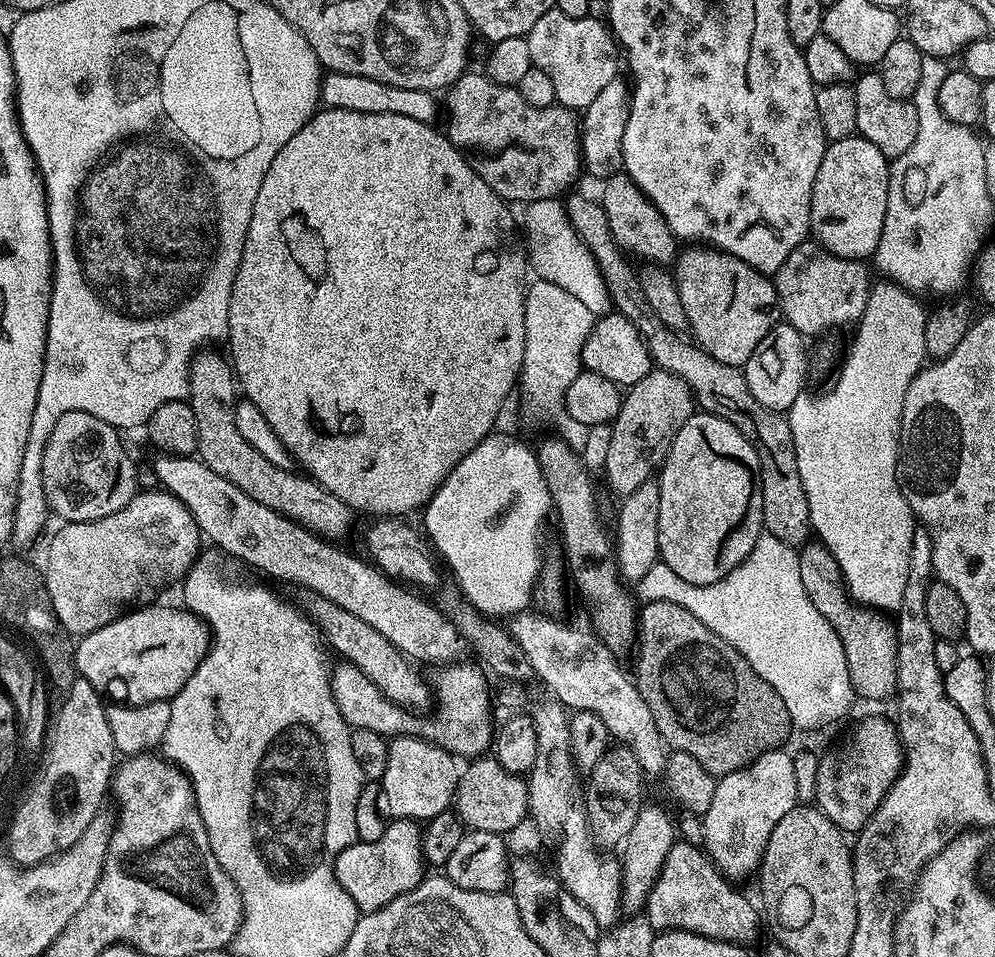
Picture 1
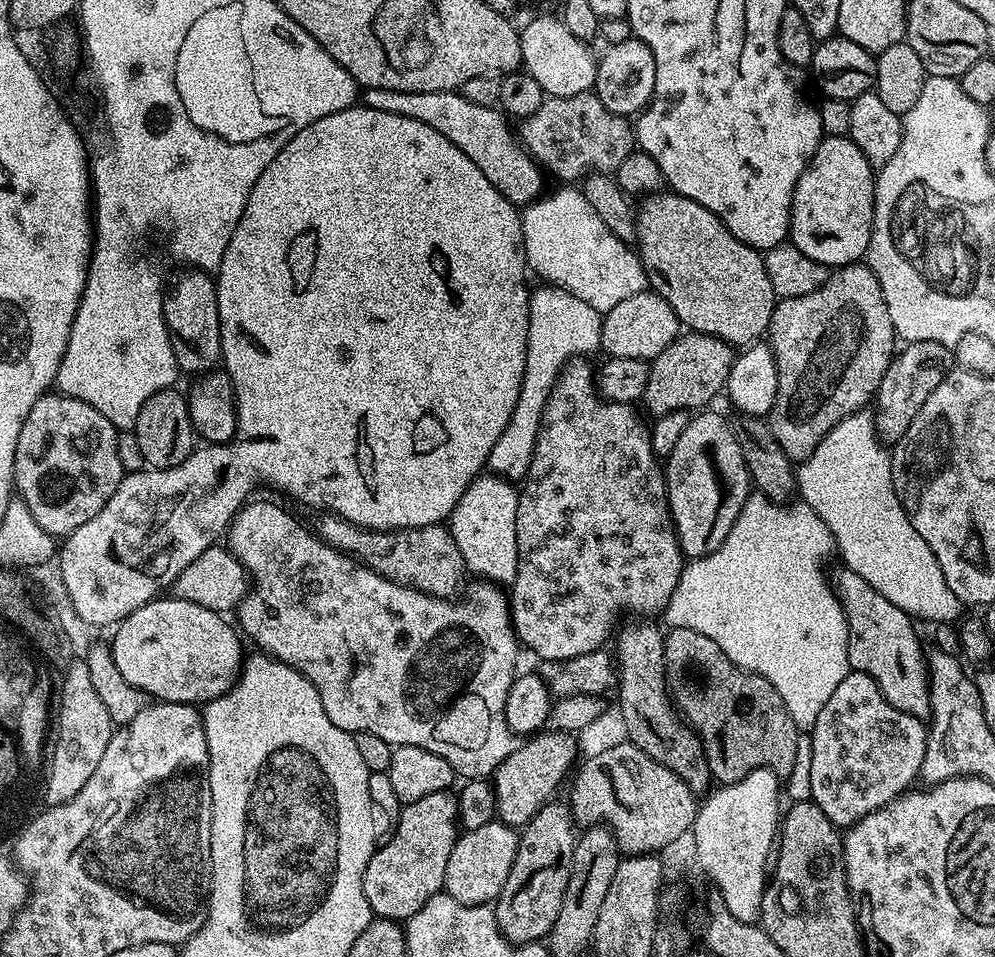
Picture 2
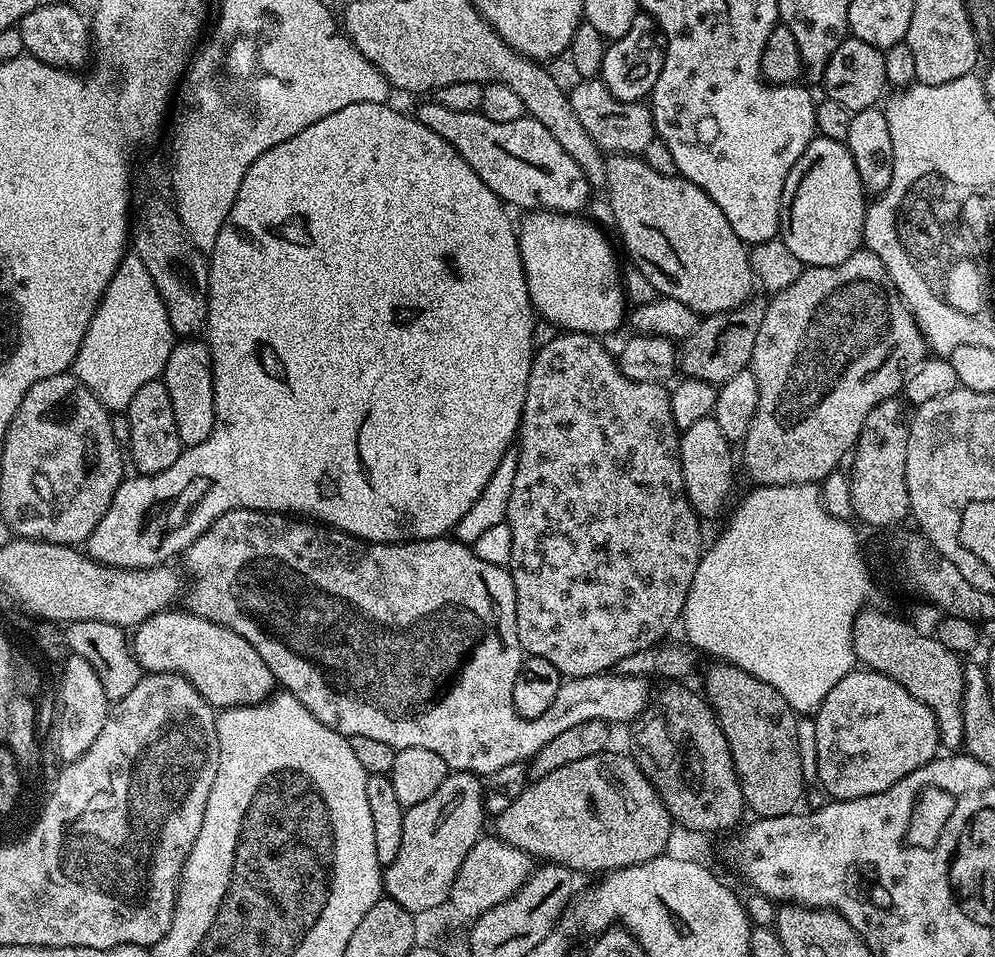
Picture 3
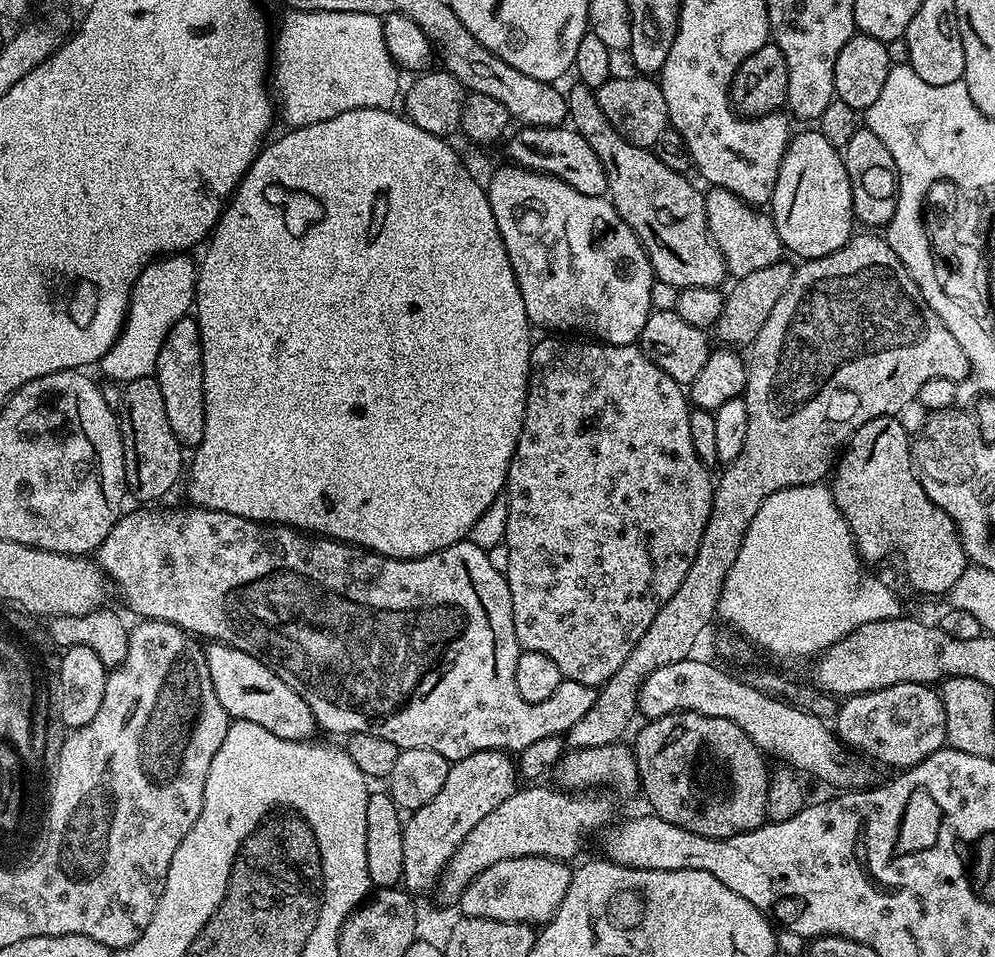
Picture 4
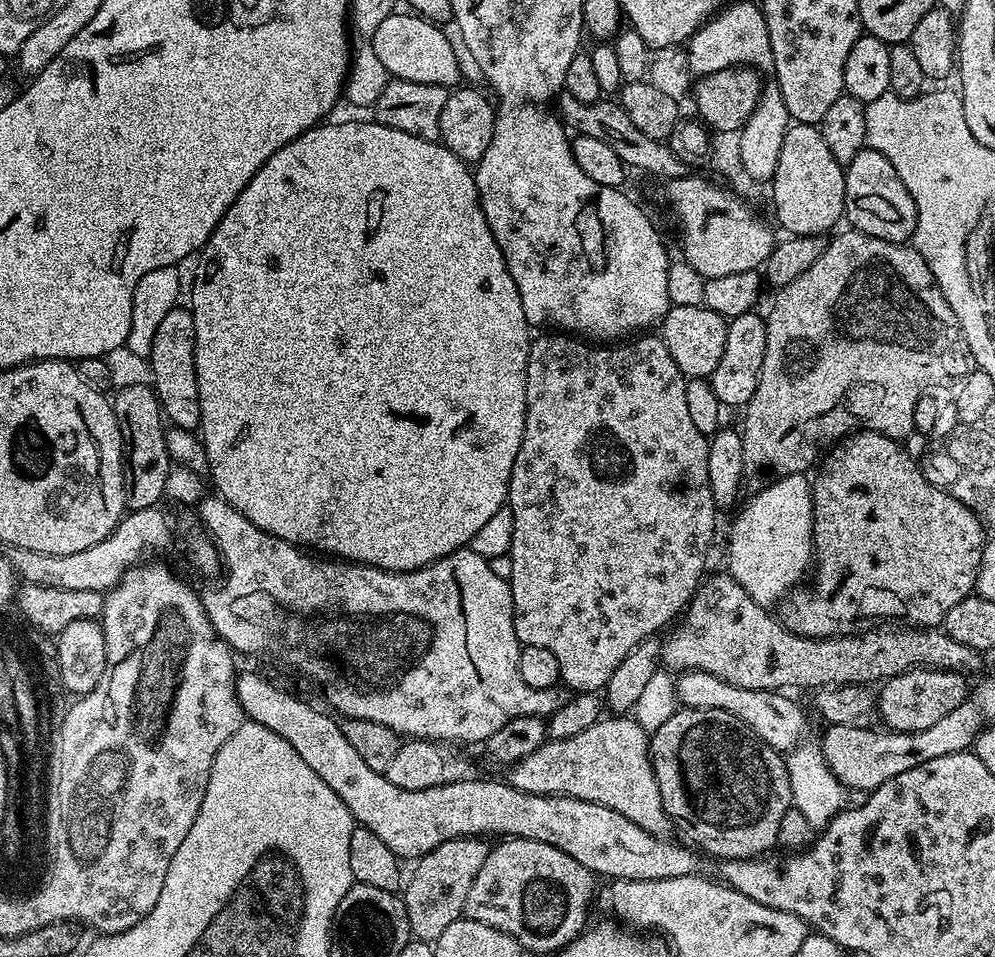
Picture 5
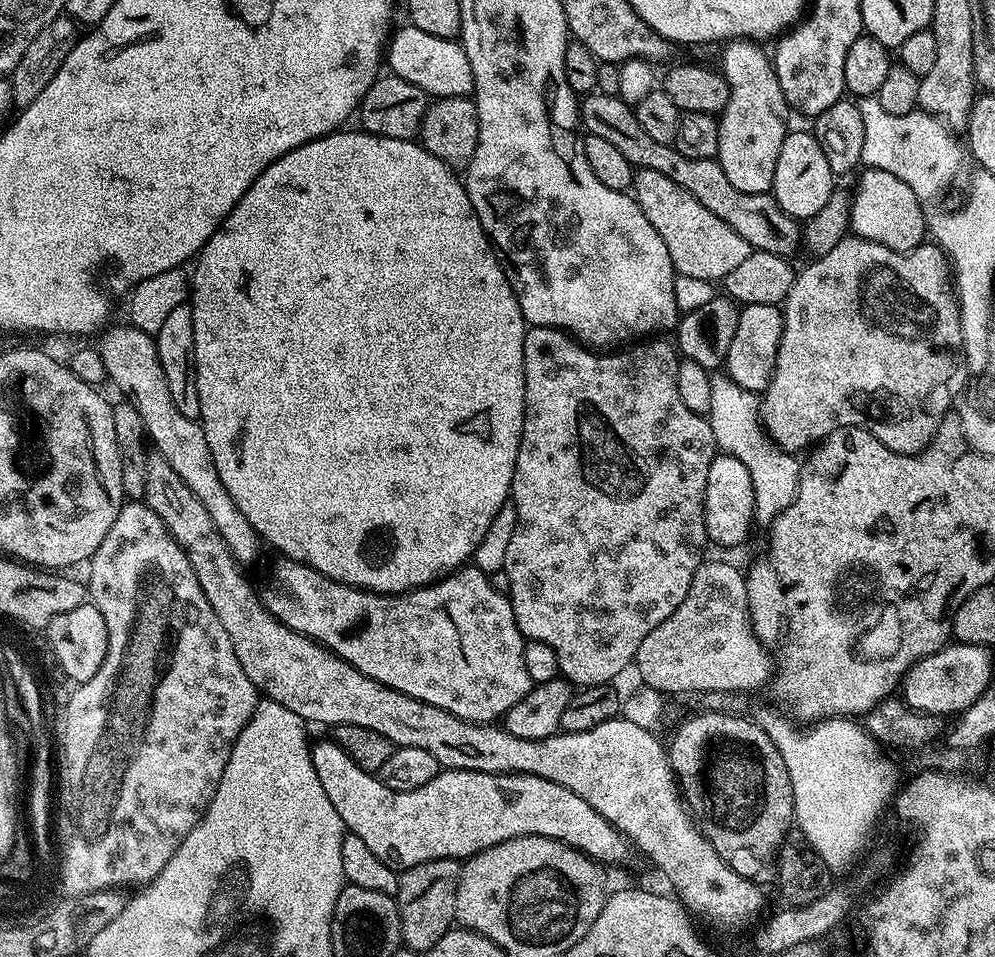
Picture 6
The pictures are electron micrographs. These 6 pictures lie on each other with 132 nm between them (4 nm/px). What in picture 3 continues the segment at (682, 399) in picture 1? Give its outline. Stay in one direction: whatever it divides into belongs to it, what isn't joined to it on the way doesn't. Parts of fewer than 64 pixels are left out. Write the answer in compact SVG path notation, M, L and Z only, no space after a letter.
M749 299L747 304L729 312L703 317L697 323L694 334L690 334L687 340L683 341L678 352L678 364L685 377L705 380L719 386L751 365L754 338L758 338L758 326L762 326L762 318L768 309L767 299L756 299Z

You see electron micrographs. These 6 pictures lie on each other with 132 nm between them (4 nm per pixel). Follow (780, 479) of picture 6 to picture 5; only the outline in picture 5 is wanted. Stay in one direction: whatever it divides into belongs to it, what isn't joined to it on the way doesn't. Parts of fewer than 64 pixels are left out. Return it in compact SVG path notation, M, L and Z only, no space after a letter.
M807 475L787 476L781 480L776 480L773 484L766 485L765 488L759 489L755 493L756 496L740 513L736 516L736 521L732 524L732 533L728 536L728 568L727 575L733 576L740 583L742 590L746 590L746 594L750 594L750 598L754 598L754 602L765 606L772 606L772 603L783 601L789 593L797 587L795 585L804 576L804 571L809 571L810 565L814 560L814 549L812 546L812 486Z

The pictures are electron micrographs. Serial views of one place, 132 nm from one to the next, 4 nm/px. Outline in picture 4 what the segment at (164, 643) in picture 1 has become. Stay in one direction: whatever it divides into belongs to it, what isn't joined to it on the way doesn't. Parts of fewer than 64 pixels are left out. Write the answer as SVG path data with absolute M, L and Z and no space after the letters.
M215 642L204 648L204 657L210 670L210 682L214 682L214 694L218 694L218 702L222 702L233 721L257 724L264 732L278 734L283 740L312 740L315 737L318 725L310 706L306 706L274 670L258 662L258 658Z

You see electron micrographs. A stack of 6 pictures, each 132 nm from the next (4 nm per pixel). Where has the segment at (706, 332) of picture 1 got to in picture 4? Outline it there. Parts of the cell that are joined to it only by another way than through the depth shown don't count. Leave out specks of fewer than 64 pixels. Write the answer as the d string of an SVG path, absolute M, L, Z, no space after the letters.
M573 83L572 89L567 89L568 120L586 143L598 154L598 162L602 162L602 170L606 170L608 183L607 199L618 210L618 214L634 230L638 242L646 249L648 261L652 267L652 275L661 284L669 284L676 289L706 286L707 288L720 288L726 280L724 256L716 249L708 234L706 222L705 193L699 192L687 179L685 173L670 170L655 154L655 151L646 148L636 148L618 130L614 130L612 123L602 114L602 106L598 106L595 91L587 88L585 84Z

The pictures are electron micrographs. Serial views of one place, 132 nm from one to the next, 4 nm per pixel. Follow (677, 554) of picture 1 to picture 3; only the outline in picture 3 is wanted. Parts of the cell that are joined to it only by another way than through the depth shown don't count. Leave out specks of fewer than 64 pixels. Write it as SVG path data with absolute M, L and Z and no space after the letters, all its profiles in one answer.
M712 416L694 422L694 426L685 428L680 433L684 489L693 510L705 521L714 519L723 510L724 503L732 492L732 448L733 441L728 440L726 434L722 434L722 429Z

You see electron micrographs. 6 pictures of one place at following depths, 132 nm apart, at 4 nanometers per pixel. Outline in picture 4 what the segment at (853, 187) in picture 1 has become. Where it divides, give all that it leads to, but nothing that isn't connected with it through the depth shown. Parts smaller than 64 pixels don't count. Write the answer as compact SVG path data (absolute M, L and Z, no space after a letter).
M819 130L798 131L788 141L772 192L770 215L785 249L804 260L834 254L854 235L852 187L841 149L830 146Z

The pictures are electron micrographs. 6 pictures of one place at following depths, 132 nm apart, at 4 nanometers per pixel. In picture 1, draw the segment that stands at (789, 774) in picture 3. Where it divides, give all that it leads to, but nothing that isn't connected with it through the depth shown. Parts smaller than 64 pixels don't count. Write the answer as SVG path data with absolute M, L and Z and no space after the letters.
M674 602L645 603L638 612L638 652L639 648L640 658L636 662L634 680L654 716L654 725L658 728L658 734L661 735L669 749L690 754L690 758L694 758L694 762L698 762L698 766L702 766L702 770L706 770L711 776L721 778L732 771L742 770L748 764L754 763L760 755L776 749L783 749L788 735L793 735L792 719L786 710L786 702L782 702L782 698L778 698L778 690L774 690L774 686L770 686L770 682L766 682L766 678L759 676L745 662L742 654L738 654L738 650L734 650L734 646L730 646L722 638L718 638L718 634L714 634L706 626L702 626L702 622L698 622L698 618L694 618L694 614L690 614L688 610L682 610L682 606L678 606Z

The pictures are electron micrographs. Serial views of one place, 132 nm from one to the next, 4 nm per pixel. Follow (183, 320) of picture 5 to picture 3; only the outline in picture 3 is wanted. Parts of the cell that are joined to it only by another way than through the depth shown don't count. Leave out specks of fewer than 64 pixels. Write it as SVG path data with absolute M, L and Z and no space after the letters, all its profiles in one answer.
M180 338L173 343L170 358L166 358L162 377L166 390L170 390L170 406L174 406L174 426L178 426L178 438L184 448L193 448L206 438L210 438L210 430L214 430L214 382L212 381L212 356L208 345L200 338Z

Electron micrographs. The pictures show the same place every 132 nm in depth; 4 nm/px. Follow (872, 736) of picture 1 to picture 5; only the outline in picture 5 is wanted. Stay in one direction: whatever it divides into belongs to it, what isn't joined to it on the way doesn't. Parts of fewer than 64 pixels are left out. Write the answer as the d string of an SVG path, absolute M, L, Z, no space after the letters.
M911 668L897 676L883 681L878 692L878 716L883 727L893 732L926 730L934 722L942 722L950 710L957 708L970 691L965 677L949 668Z

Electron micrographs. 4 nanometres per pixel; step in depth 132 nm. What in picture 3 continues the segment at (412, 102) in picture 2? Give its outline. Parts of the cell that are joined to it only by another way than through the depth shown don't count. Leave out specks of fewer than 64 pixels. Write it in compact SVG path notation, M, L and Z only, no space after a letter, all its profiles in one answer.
M429 102L414 112L414 119L422 122L426 130L434 130L438 138L450 142L450 146L466 158L470 170L513 209L576 214L581 211L579 208L587 209L593 199L594 189L586 174L582 174L582 166L578 166L578 162L562 150L554 134L532 116L525 114L514 122L490 122L480 111L449 110Z

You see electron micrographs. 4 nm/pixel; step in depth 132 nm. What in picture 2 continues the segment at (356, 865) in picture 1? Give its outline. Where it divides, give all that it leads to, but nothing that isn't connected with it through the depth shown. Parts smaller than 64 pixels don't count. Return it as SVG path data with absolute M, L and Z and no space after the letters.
M451 791L438 794L426 794L426 798L418 798L418 802L403 805L400 815L395 817L396 829L388 841L381 843L373 852L366 866L366 874L362 878L362 890L366 894L366 902L370 902L373 917L382 920L407 922L430 898L441 895L446 878L446 862L450 859L450 850L454 850L454 842L458 835L458 802Z

